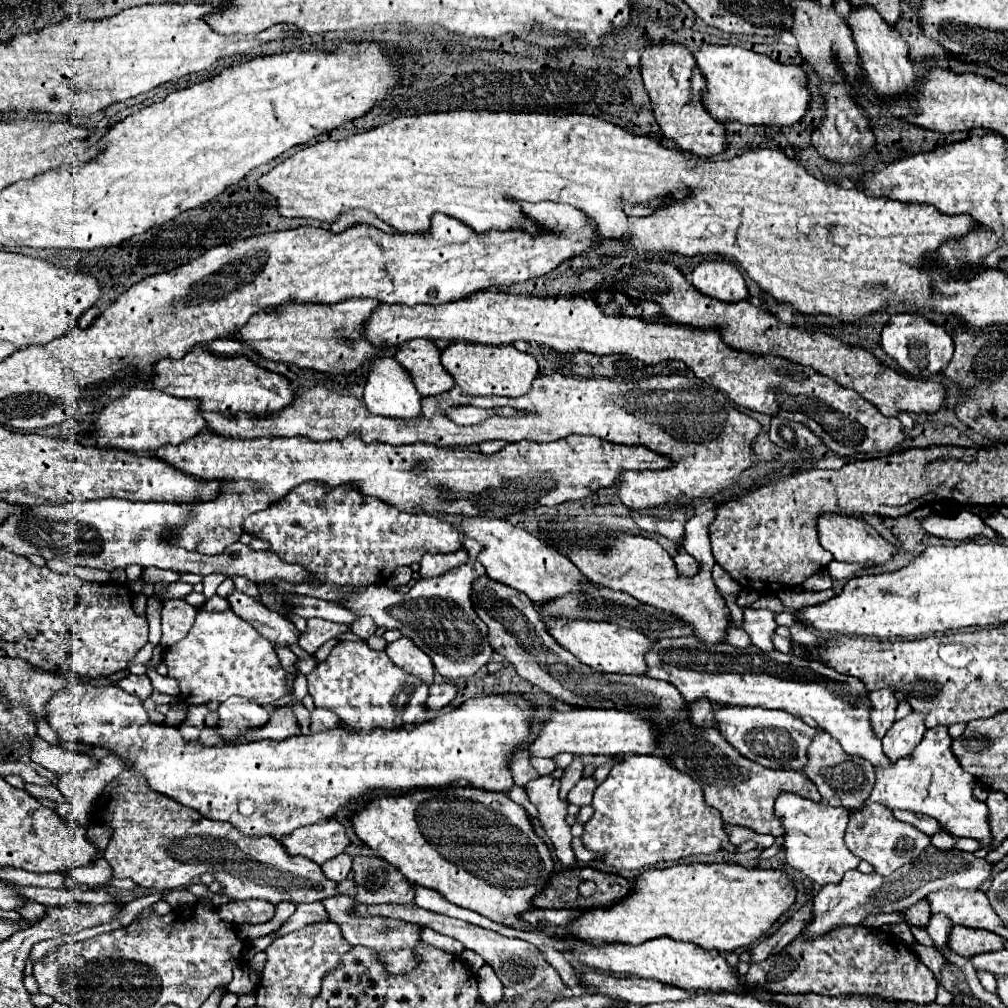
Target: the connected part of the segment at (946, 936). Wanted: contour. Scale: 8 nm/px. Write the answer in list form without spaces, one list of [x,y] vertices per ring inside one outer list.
[[[940,915],[932,917],[926,931],[932,937],[936,949],[950,949],[948,941],[950,941],[950,931],[952,931],[952,921],[948,921],[948,917],[940,917]]]

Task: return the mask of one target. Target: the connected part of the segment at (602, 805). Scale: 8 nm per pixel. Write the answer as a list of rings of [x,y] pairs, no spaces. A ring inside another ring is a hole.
[[[628,753],[616,769],[610,771],[606,781],[598,785],[592,801],[594,815],[584,823],[582,843],[586,849],[598,853],[602,863],[616,869],[648,869],[662,861],[678,861],[698,853],[718,853],[722,843],[730,841],[720,813],[704,801],[702,787],[686,773],[678,771],[670,759],[660,755],[634,755]]]

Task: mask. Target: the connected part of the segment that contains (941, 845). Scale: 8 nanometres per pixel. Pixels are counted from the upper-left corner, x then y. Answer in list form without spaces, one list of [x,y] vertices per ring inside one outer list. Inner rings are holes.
[[[936,833],[932,835],[932,845],[936,849],[952,849],[956,845],[956,839],[950,833]]]

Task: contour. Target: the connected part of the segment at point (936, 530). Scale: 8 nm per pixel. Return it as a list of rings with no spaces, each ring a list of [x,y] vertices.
[[[962,511],[954,519],[950,519],[950,517],[928,517],[922,521],[922,527],[936,537],[946,537],[946,539],[956,539],[956,541],[964,541],[964,539],[970,539],[976,535],[988,537],[992,541],[998,539],[996,531],[990,529],[984,523],[984,519],[972,511]]]

